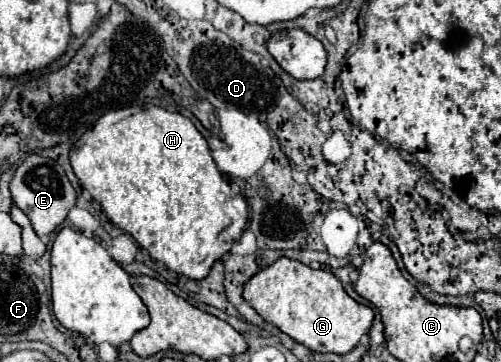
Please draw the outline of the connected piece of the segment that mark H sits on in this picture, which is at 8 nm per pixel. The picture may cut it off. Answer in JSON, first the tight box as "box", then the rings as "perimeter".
{"box":[70,105,248,279],"perimeter":[[[146,105],[110,111],[86,131],[70,151],[70,163],[82,187],[102,205],[106,217],[134,237],[134,241],[150,251],[150,257],[162,261],[168,269],[190,279],[204,279],[214,261],[222,259],[242,237],[248,225],[248,203],[242,195],[232,193],[230,183],[218,171],[212,151],[194,127],[194,123],[166,109]]]}

